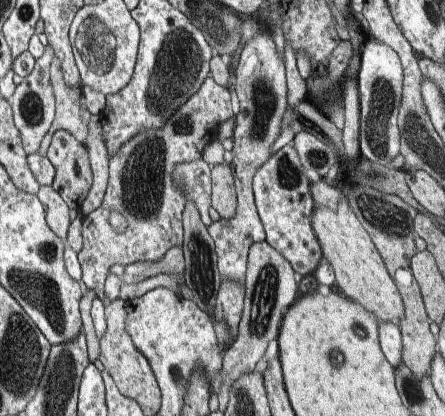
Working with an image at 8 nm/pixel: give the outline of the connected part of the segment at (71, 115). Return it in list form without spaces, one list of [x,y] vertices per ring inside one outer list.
[[[59,60],[51,62],[51,84],[56,102],[55,120],[40,144],[38,153],[43,156],[46,156],[51,138],[57,130],[63,129],[73,134],[81,143],[87,140],[87,130],[89,130],[89,119],[87,119],[89,114],[85,108],[82,88],[67,86],[65,78],[61,76]]]

